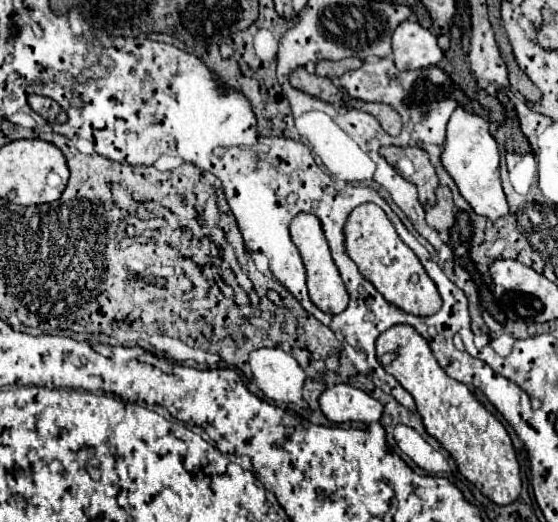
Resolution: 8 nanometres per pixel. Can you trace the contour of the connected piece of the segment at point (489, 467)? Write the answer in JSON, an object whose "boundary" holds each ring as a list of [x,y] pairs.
{"boundary":[[[391,326],[379,334],[375,346],[379,356],[387,352],[395,354],[395,358],[385,366],[385,372],[395,376],[397,382],[415,398],[425,430],[453,456],[459,472],[495,504],[511,504],[521,492],[521,476],[505,426],[485,410],[465,384],[447,376],[447,372],[437,364],[427,340],[411,326]]]}

